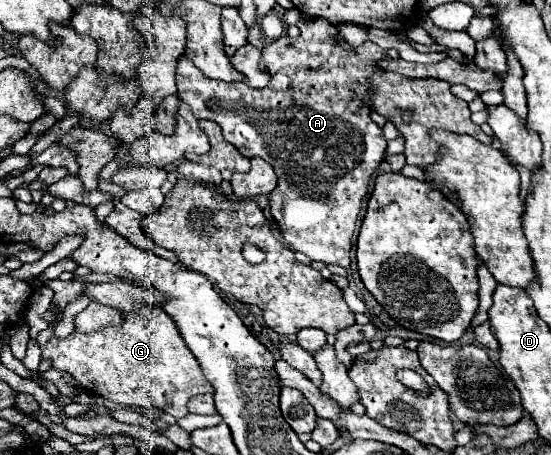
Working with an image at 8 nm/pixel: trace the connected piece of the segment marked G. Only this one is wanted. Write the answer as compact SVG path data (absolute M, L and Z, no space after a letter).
M138 303L136 311L122 313L124 319L120 325L108 325L92 333L72 331L66 339L52 337L42 345L42 357L48 359L54 369L70 373L92 395L136 409L156 407L176 419L184 417L190 397L214 391L210 381L182 341L174 321L162 309Z

